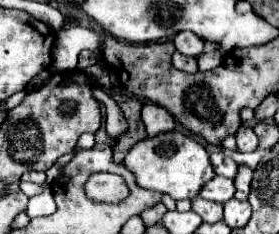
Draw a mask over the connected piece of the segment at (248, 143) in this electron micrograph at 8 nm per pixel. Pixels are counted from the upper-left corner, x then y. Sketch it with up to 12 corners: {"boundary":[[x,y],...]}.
{"boundary":[[241,125],[235,133],[239,151],[255,151],[257,135]]}

